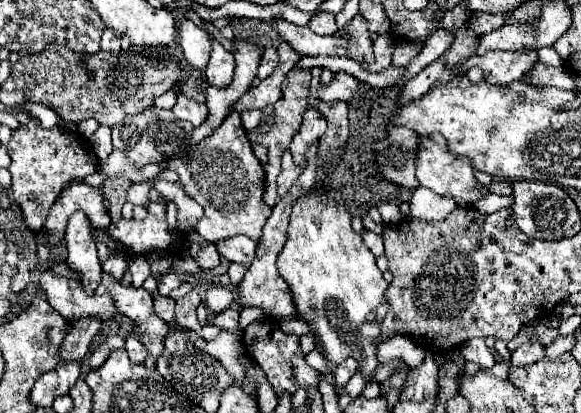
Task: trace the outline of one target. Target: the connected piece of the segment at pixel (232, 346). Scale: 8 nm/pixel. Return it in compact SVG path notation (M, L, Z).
M220 331L214 339L194 339L194 347L196 349L204 349L206 353L210 353L214 359L218 359L226 371L242 385L242 389L248 395L256 395L258 397L258 383L248 377L242 357L244 357L244 347L242 347L242 339L240 335L234 335L230 331Z

